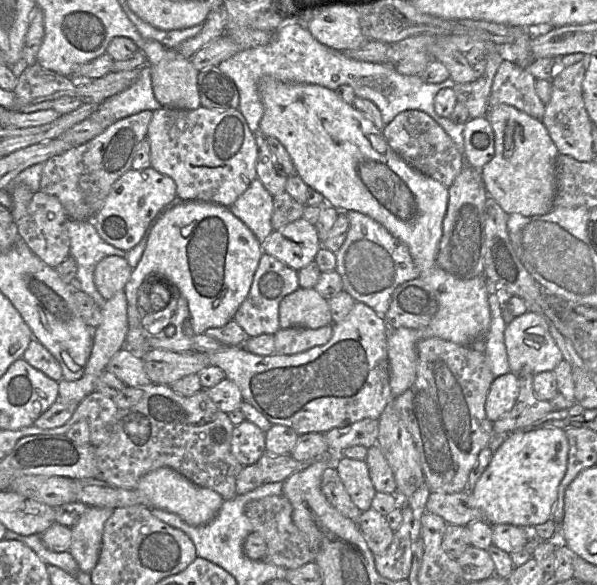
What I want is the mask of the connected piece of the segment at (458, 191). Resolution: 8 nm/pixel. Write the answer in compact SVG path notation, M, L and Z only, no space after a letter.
M464 167L448 188L448 193L448 206L442 223L442 237L438 246L436 264L458 279L469 280L484 276L487 191L481 169Z

